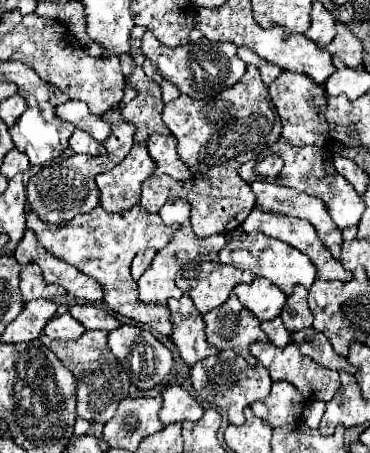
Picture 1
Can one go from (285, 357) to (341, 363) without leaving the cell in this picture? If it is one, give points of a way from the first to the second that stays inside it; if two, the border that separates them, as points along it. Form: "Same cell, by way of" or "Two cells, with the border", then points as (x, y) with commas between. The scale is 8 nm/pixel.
Two cells, with the border (290, 343), (297, 343), (301, 354), (314, 360), (314, 363), (337, 371)

